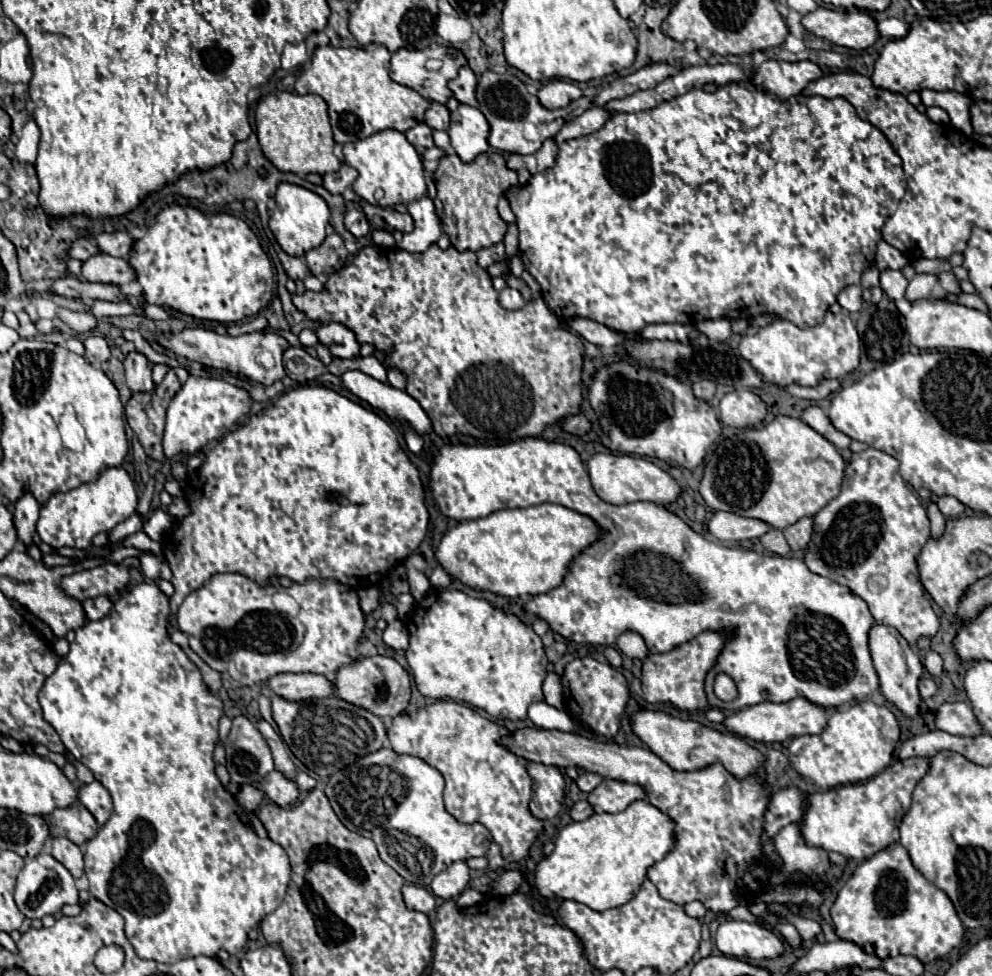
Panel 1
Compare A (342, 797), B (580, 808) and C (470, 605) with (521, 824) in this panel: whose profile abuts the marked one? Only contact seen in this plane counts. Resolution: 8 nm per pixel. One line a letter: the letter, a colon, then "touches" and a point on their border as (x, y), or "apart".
A: touches (443, 790)
B: apart
C: touches (466, 704)

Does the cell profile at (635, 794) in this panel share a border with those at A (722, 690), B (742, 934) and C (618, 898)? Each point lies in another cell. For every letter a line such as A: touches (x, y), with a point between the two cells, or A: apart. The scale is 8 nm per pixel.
A: apart
B: apart
C: touches (623, 809)

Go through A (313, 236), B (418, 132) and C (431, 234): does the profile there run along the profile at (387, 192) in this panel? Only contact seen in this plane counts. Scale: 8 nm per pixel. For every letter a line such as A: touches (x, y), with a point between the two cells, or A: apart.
A: apart
B: touches (410, 142)
C: touches (415, 199)

